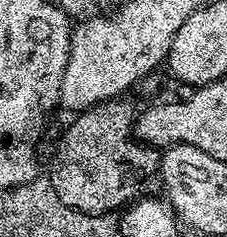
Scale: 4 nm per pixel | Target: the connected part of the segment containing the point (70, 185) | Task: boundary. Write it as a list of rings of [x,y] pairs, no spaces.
[[[114,98],[76,113],[72,117],[69,129],[62,134],[61,141],[57,144],[57,153],[53,156],[53,169],[47,172],[47,176],[59,185],[57,188],[59,198],[69,208],[77,208],[81,212],[101,208],[106,214],[112,213],[113,208],[120,209],[134,199],[134,192],[117,192],[117,188],[125,184],[125,176],[133,176],[140,181],[148,172],[156,173],[160,169],[162,153],[134,139],[131,129],[135,124],[135,109],[123,101],[124,99]]]

